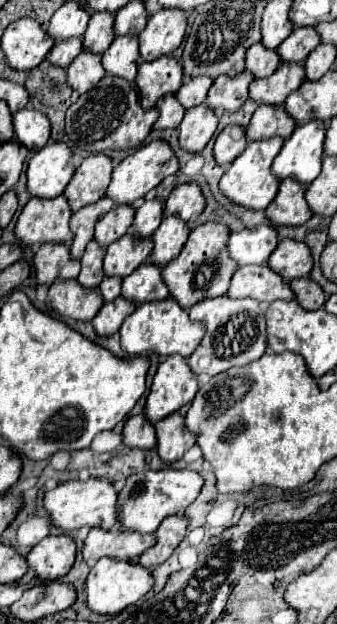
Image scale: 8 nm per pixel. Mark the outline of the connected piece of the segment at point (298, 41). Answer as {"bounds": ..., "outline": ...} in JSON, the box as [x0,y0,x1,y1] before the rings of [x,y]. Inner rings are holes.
{"bounds":[278,27,318,63],"outline":[[[304,27],[304,29],[294,29],[288,39],[284,39],[278,45],[278,55],[280,63],[300,63],[310,55],[310,51],[318,45],[316,41],[316,31],[314,27]]]}

